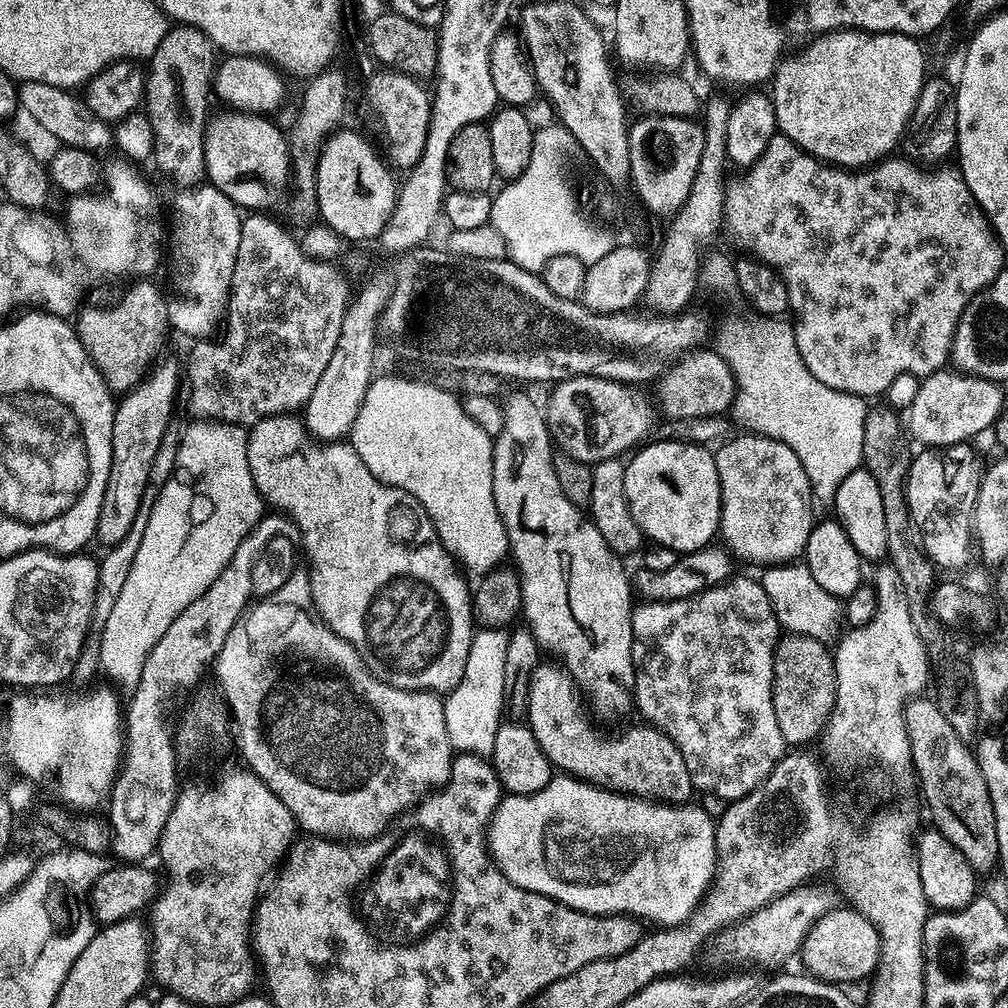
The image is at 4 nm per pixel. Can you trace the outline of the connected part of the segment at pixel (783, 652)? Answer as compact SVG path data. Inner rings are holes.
M781 635L774 654L774 714L788 746L808 746L823 733L836 701L836 662L829 645L809 636Z

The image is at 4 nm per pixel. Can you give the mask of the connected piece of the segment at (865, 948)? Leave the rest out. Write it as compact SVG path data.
M851 906L831 908L818 918L806 934L798 953L798 960L804 963L803 971L825 980L828 984L849 986L855 980L867 981L880 960L880 939L876 928L861 912Z

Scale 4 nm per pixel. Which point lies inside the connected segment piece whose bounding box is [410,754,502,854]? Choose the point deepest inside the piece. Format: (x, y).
(467, 800)

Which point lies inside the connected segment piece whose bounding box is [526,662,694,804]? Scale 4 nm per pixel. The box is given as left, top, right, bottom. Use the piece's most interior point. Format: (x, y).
(642, 762)

